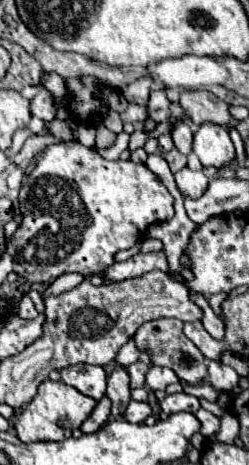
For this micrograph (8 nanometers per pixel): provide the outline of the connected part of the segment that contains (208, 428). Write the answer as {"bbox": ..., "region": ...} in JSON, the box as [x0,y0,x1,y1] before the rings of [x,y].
{"bbox":[196,409,220,437],"region":[[[200,409],[200,411],[196,413],[196,419],[202,423],[202,427],[200,427],[200,433],[202,433],[204,437],[210,437],[210,435],[214,435],[214,433],[218,431],[220,419],[218,419],[218,417],[214,417],[212,413],[208,413],[206,409]]]}

